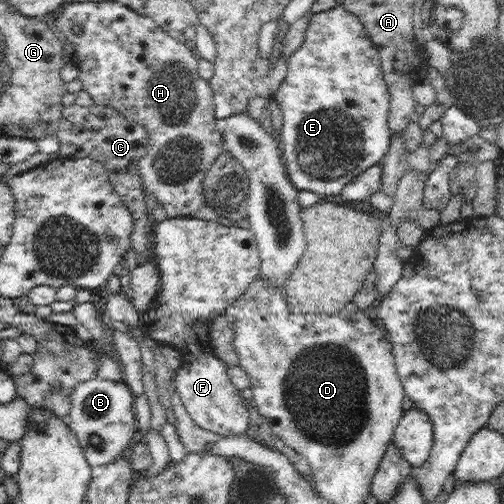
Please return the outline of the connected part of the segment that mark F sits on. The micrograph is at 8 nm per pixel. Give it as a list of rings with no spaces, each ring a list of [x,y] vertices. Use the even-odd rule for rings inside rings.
[[[160,216],[154,231],[154,258],[160,271],[160,289],[156,302],[140,318],[146,336],[161,344],[174,345],[182,354],[183,365],[174,375],[175,390],[192,420],[200,428],[224,436],[245,433],[250,426],[247,406],[241,390],[238,390],[228,374],[228,366],[213,354],[210,346],[212,318],[223,314],[236,302],[252,281],[260,274],[259,256],[254,232],[243,224],[224,226],[217,221],[204,221],[195,217],[166,218]]]

